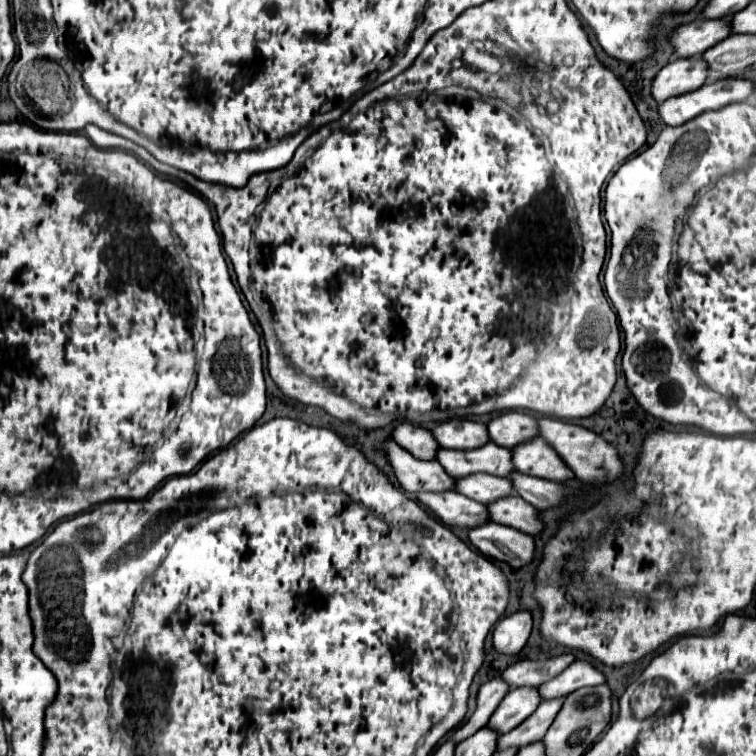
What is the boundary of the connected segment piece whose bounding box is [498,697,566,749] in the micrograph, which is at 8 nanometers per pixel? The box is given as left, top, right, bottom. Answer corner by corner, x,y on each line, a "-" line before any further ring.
558,697
558,699
546,699
538,705
538,709
524,721
520,723
516,729
512,729
510,733
500,735
498,739
498,749
504,747
524,747
532,741
540,741
546,731
550,729
552,721
556,719
558,711
562,709
566,697

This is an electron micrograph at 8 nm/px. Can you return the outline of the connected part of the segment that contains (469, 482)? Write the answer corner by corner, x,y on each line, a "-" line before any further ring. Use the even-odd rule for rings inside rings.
474,473
456,479
456,491
480,503
494,503
498,499
514,495
514,485
510,479
494,477
488,473

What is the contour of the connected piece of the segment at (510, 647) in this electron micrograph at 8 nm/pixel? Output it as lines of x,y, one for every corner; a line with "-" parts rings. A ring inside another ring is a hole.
516,611
498,621
494,629
494,647
500,653
518,655
532,633
532,613

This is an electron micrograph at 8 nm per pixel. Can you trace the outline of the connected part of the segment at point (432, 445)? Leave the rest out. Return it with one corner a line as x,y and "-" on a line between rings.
400,423
394,431
394,441
422,461
434,461
436,451
440,449
438,441
430,431
416,427
412,423

